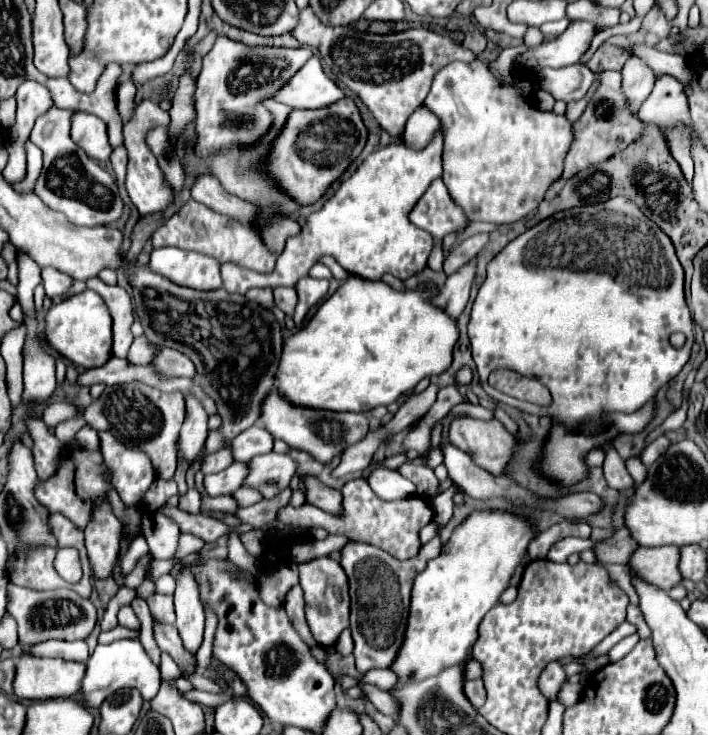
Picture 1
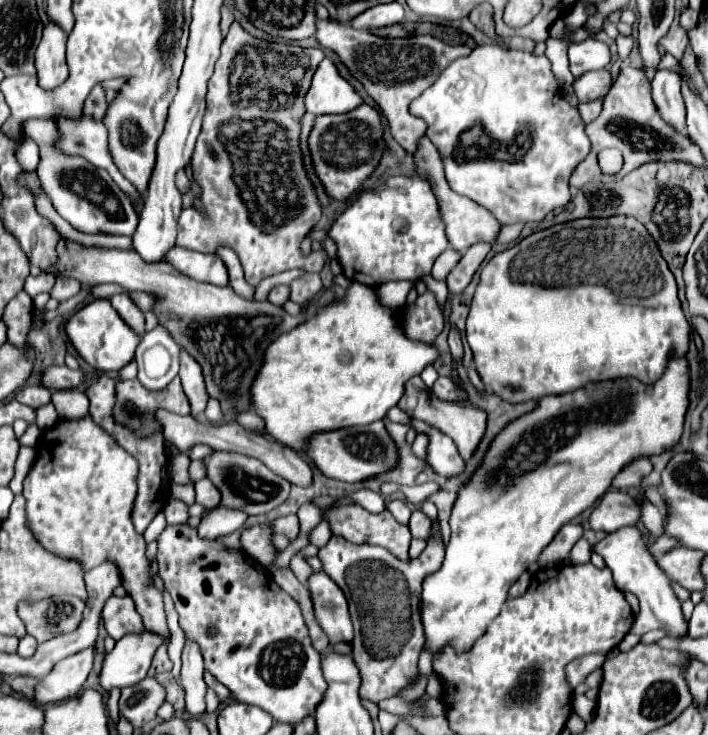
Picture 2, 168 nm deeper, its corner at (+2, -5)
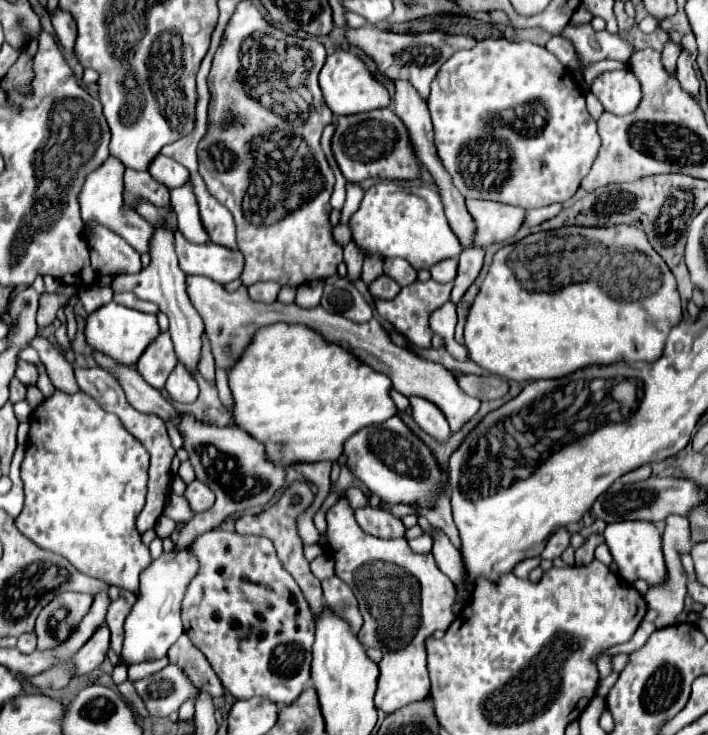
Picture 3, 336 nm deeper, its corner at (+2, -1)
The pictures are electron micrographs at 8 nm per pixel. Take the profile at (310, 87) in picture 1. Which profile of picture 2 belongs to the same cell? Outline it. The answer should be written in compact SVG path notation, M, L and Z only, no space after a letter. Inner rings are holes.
M324 59L312 77L310 89L304 95L306 111L312 115L348 113L360 103L360 95L356 95L352 85L338 75L334 63Z

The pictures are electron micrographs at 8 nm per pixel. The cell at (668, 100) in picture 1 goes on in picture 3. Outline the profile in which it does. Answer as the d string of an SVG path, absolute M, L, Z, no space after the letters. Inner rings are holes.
M668 41L668 43L664 45L664 51L662 51L662 61L664 61L664 67L668 67L668 69L672 69L672 71L676 71L676 59L678 59L680 51L682 51L682 47L678 47L676 43Z

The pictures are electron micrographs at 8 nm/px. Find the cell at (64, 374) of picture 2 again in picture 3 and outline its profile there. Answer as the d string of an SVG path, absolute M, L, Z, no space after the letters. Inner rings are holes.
M18 361L18 367L16 367L16 377L28 385L28 383L36 383L38 379L38 371L32 363L26 363L26 361Z

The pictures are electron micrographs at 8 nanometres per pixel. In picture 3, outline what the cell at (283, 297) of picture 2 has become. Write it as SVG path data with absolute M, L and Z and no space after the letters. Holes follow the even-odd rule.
M262 281L248 287L248 295L252 297L252 301L260 301L260 303L274 303L278 291L280 285L276 285L274 281Z

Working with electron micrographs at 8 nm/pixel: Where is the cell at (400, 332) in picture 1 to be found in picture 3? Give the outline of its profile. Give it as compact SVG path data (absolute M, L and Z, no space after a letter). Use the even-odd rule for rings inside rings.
M268 325L258 329L236 365L228 371L228 383L234 399L234 405L228 411L232 413L234 423L238 417L238 427L260 441L266 447L266 459L282 469L296 463L334 463L342 455L348 437L368 425L384 423L398 415L398 409L388 395L392 387L388 377L368 369L368 365L360 365L352 353L344 353L338 345L328 345L324 337L300 325Z

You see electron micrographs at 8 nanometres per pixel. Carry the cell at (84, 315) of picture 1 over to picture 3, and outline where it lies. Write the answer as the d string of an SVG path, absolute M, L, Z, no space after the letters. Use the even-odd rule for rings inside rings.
M108 303L88 315L86 319L86 341L92 349L104 349L104 353L112 353L116 361L136 363L144 349L160 335L158 317L154 313L140 313L136 309L128 309L118 303Z

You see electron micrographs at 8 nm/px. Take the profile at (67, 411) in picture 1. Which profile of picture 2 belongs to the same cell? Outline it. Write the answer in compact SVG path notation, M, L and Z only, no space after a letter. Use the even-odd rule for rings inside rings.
M26 387L26 389L20 389L20 393L16 393L14 399L32 409L38 409L50 403L50 391L46 387Z

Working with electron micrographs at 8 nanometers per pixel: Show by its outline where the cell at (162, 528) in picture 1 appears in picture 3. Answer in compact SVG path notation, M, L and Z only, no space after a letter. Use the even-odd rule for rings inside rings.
M214 529L196 537L192 551L200 561L200 573L192 579L184 597L184 633L194 647L204 653L224 689L230 691L234 699L266 697L278 707L288 705L310 685L314 629L310 607L292 575L276 557L272 541L266 537Z

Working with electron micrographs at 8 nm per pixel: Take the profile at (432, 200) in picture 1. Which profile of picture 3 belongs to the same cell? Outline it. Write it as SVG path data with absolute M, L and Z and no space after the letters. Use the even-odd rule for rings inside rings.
M468 199L466 205L472 217L476 217L478 247L488 247L492 243L500 243L506 241L508 237L514 237L526 217L526 211L522 207L504 205L496 201Z

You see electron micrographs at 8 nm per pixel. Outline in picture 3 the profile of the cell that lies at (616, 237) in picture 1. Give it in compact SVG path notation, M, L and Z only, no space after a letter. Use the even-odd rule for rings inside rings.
M562 227L562 229L554 229L554 231L540 231L534 235L524 237L518 243L506 245L502 247L496 255L494 255L494 263L480 287L480 293L476 295L470 313L468 313L468 321L464 327L464 345L468 349L468 357L472 361L476 361L482 369L500 375L504 379L510 381L534 381L534 379L558 379L558 377L566 377L586 365L608 365L608 363L616 363L616 361L646 361L652 363L660 357L662 349L664 349L664 341L670 333L670 329L682 319L682 307L680 307L680 295L676 291L676 279L672 275L672 271L668 269L668 265L664 263L664 259L652 249L650 241L646 239L646 233L642 229L636 227L608 227L608 229L588 229L588 227Z

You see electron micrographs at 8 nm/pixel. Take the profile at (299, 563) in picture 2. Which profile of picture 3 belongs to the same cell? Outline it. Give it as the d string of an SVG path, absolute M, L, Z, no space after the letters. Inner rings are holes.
M328 553L316 557L316 559L310 563L310 569L312 569L312 573L314 573L320 581L336 575L336 573L334 573L334 559L332 559L332 557L328 559Z

